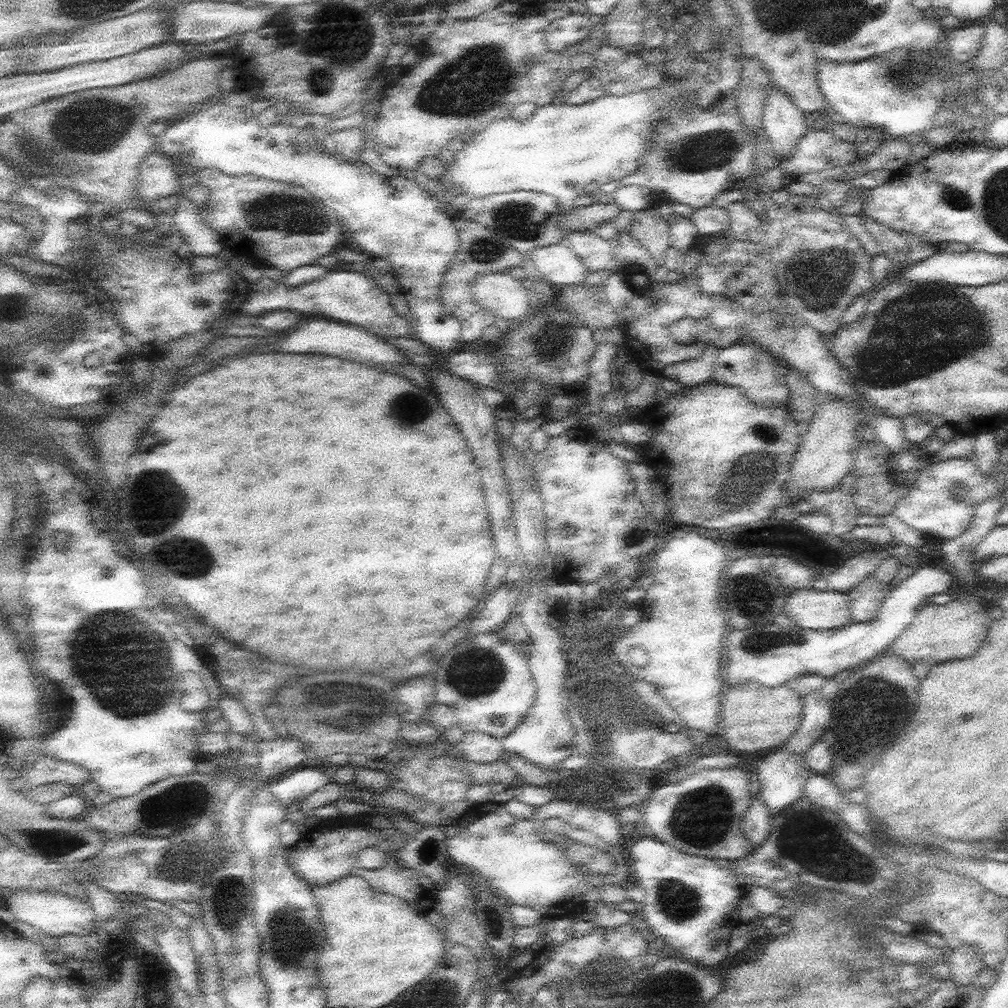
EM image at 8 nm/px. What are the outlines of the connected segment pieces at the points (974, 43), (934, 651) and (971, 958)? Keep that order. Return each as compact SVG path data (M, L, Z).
M970 24L958 30L947 30L942 38L942 45L948 46L956 60L962 63L969 62L981 48L986 26L984 24Z
M974 593L966 596L956 595L948 604L937 605L927 601L917 612L910 626L894 640L886 652L894 653L915 664L918 661L930 662L932 666L947 660L972 656L987 637L993 622L988 615L990 604L984 604L982 598Z
M969 944L955 948L948 961L952 970L950 980L961 989L973 983L986 967L982 957Z

